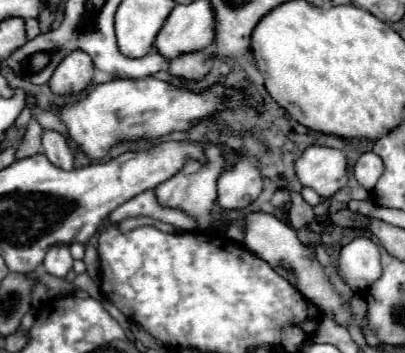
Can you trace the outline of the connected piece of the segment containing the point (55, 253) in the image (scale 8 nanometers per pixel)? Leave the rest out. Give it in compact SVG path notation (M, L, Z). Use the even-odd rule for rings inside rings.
M60 244L60 246L52 246L48 252L46 252L46 258L44 258L44 270L52 276L60 276L64 278L70 270L72 270L72 256L70 256L70 250L68 246Z

